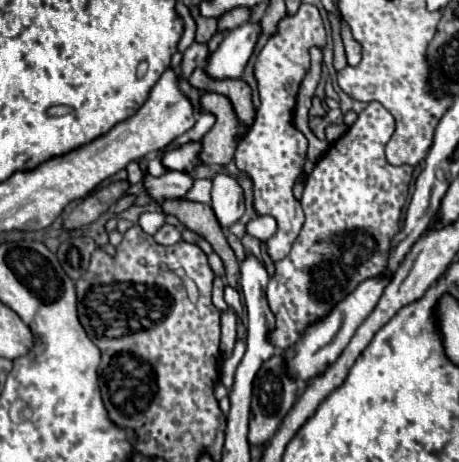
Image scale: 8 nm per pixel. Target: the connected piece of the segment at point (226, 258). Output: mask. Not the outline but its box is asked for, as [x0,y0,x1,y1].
[161,198,239,288]

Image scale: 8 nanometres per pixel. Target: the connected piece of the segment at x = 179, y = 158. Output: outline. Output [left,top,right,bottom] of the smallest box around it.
[163,142,201,170]

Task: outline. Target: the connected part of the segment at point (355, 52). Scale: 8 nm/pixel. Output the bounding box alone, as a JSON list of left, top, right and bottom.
[341,18,359,66]

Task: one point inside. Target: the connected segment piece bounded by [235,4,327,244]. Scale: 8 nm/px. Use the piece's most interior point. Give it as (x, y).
(273, 151)

